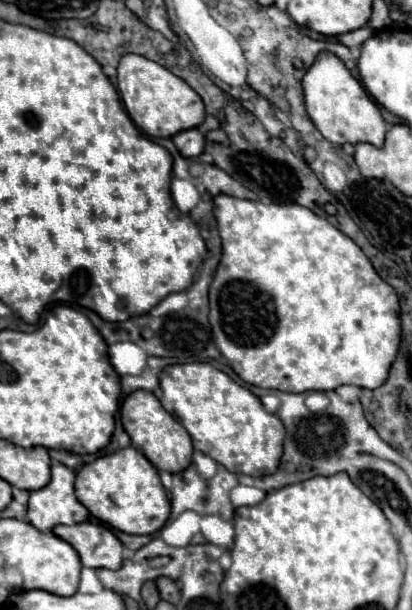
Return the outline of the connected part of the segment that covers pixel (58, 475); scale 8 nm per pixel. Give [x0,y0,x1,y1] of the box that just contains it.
[27,463,89,533]

